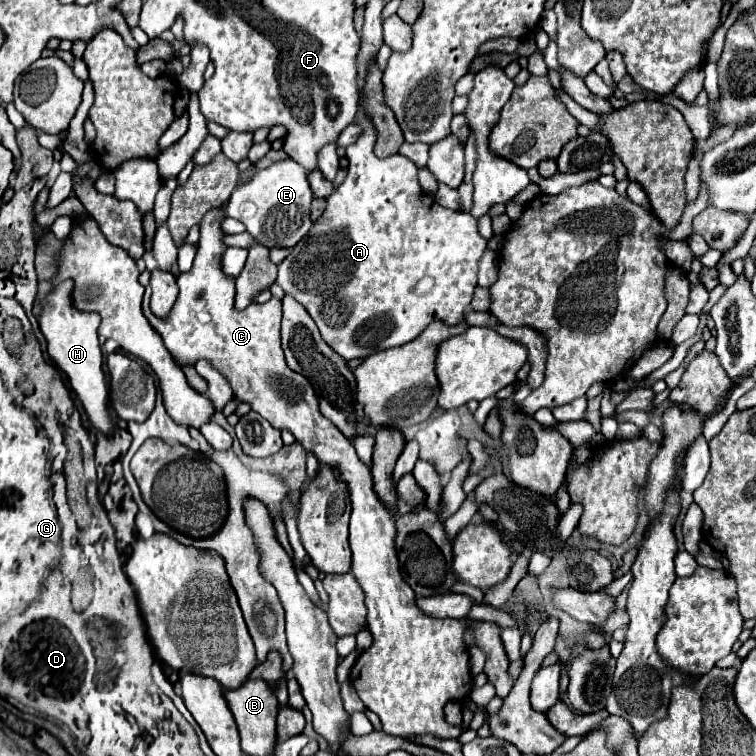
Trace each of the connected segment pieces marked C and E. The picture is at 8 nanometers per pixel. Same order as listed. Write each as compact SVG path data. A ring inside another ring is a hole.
M211 208L211 212L207 212L207 216L203 216L203 220L199 224L201 226L199 250L197 250L193 268L189 272L183 272L177 276L179 296L177 296L169 316L159 320L159 316L155 316L151 312L149 298L151 298L152 290L149 286L145 288L143 295L143 312L149 320L149 324L163 336L167 350L171 352L171 356L175 358L175 362L179 366L187 366L187 364L193 366L193 364L197 364L197 360L205 358L207 362L211 362L211 366L215 370L219 370L229 380L229 384L235 392L235 398L239 402L249 404L251 410L261 414L273 428L289 430L297 438L297 442L303 444L305 450L309 450L317 456L317 460L321 464L329 464L333 468L339 468L341 478L349 484L351 504L353 504L351 526L349 526L349 544L351 544L351 552L353 552L351 572L355 574L357 582L361 584L361 588L365 592L367 628L373 634L373 646L357 658L357 662L349 674L349 682L357 690L363 704L381 718L383 732L393 734L393 736L401 736L407 740L413 736L423 736L423 734L431 734L435 738L459 738L461 728L445 722L443 706L451 700L465 700L473 690L473 676L471 676L471 668L469 668L469 648L463 640L465 622L463 620L431 620L431 616L423 616L423 612L419 612L419 608L415 608L415 594L417 596L437 596L443 592L449 594L453 590L453 586L459 582L455 572L451 570L453 548L451 548L451 540L445 532L445 526L439 520L439 516L425 506L419 512L409 512L409 514L403 514L395 520L391 510L379 500L379 496L373 488L373 476L371 476L369 468L359 460L353 444L327 418L323 418L323 414L319 412L319 400L317 400L309 380L305 376L293 372L285 362L285 354L281 348L281 336L279 336L279 320L281 320L279 304L281 302L277 298L271 298L265 304L249 304L245 310L235 310L235 304L233 304L235 302L235 280L231 280L231 276L227 276L223 272L223 264L219 264L219 256L223 256L223 248L227 248L227 244L223 244L223 236L227 236L221 230L223 220L225 220L223 208ZM395 524L397 524L397 530L409 530L409 534L419 532L419 530L429 534L431 540L437 544L437 548L445 556L445 574L417 574L417 556L411 554L407 560L407 568L409 568L409 562L415 568L413 568L413 574L407 576L409 578L409 584L407 584L399 574L395 544L393 544Z
M281 160L257 172L257 176L239 186L225 208L225 214L245 224L247 232L267 248L293 248L311 228L309 206L313 192L307 182L307 170L295 160Z

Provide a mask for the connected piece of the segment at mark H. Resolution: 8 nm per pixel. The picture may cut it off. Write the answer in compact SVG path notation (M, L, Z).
M71 280L59 282L49 288L47 300L43 300L43 316L39 316L41 332L47 340L47 354L69 376L69 384L81 400L91 424L101 432L113 432L111 418L107 414L107 380L103 374L103 354L99 348L97 328L101 322L99 312L83 312L75 308L71 300Z

